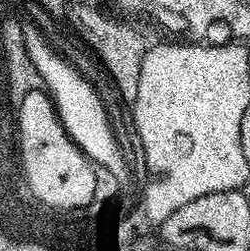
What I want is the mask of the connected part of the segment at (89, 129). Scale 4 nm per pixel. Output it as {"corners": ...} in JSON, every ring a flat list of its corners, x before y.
{"corners":[[26,23,24,29,27,55,31,58,35,69,42,76,44,87,52,96,69,137,81,147,82,152,89,157,92,163,107,166,112,173,120,178,124,177,127,172,125,159,115,142,115,134,111,130,109,119,103,110,103,102,97,97,96,90,89,84,87,78,79,74,79,70,75,66,66,61,56,51,49,40,48,42,45,41,45,38,47,38,46,33,38,28,36,24]]}

